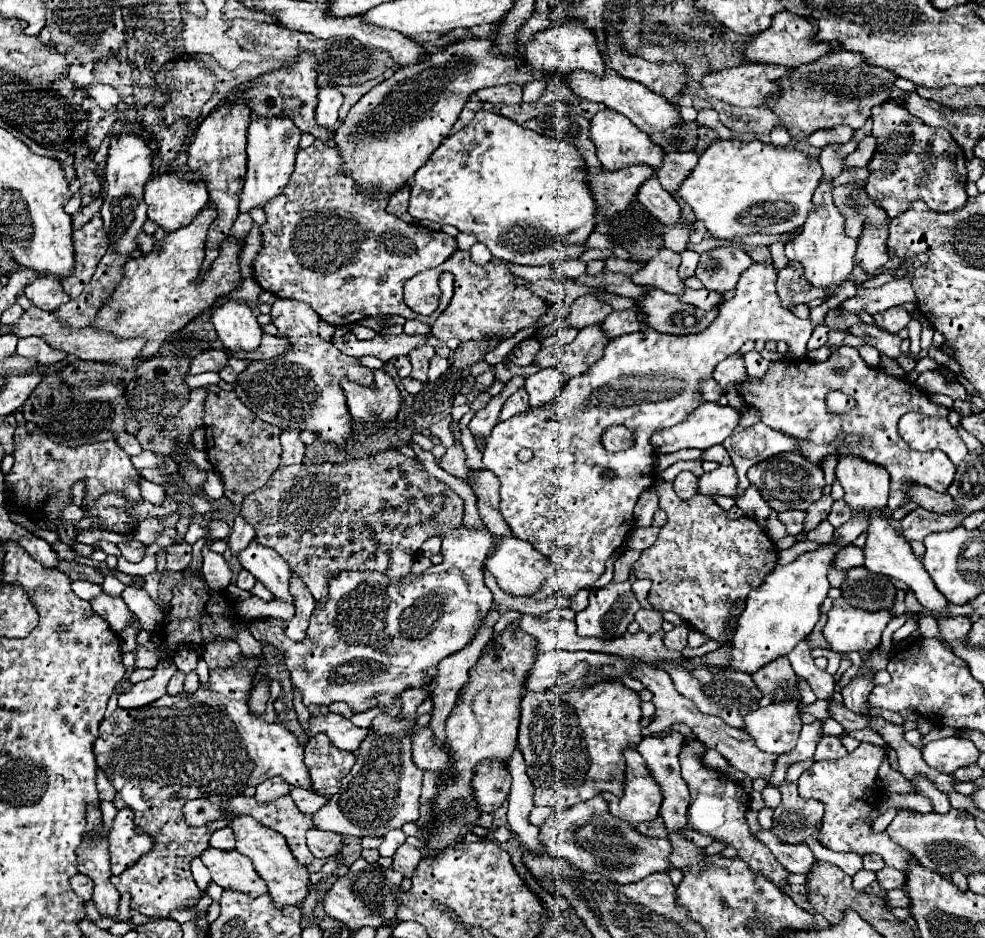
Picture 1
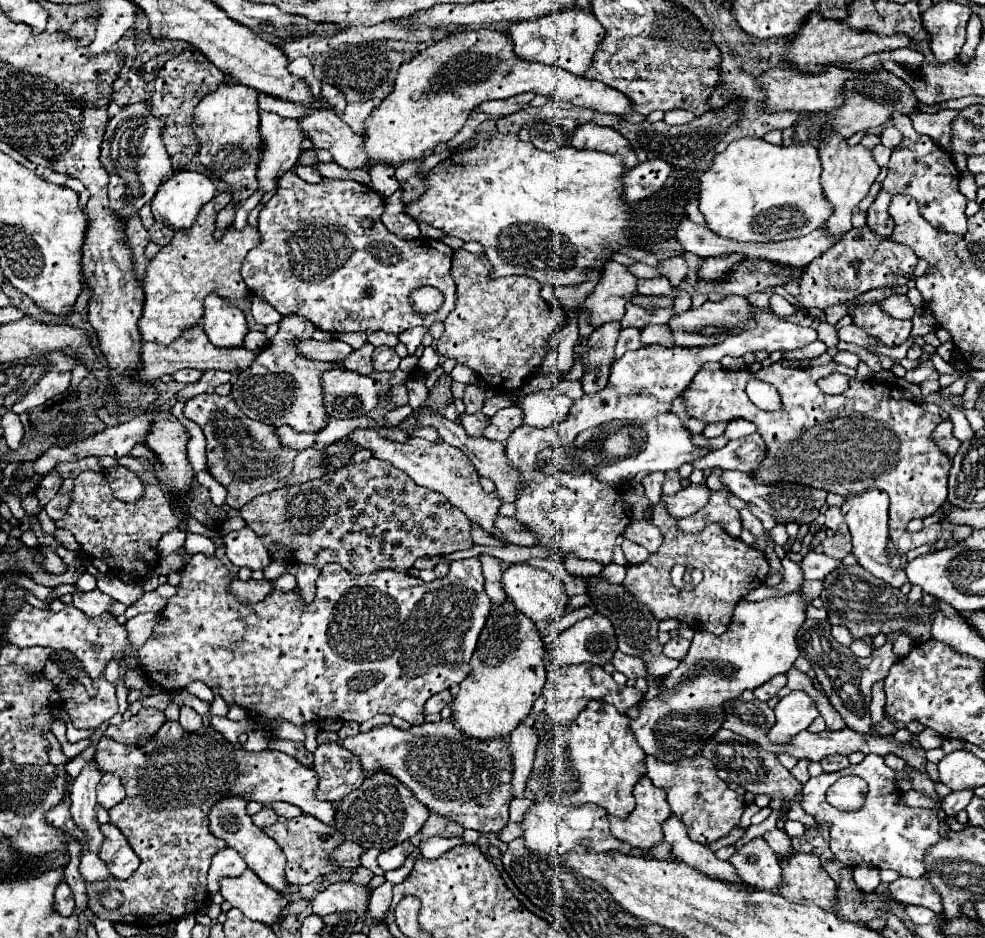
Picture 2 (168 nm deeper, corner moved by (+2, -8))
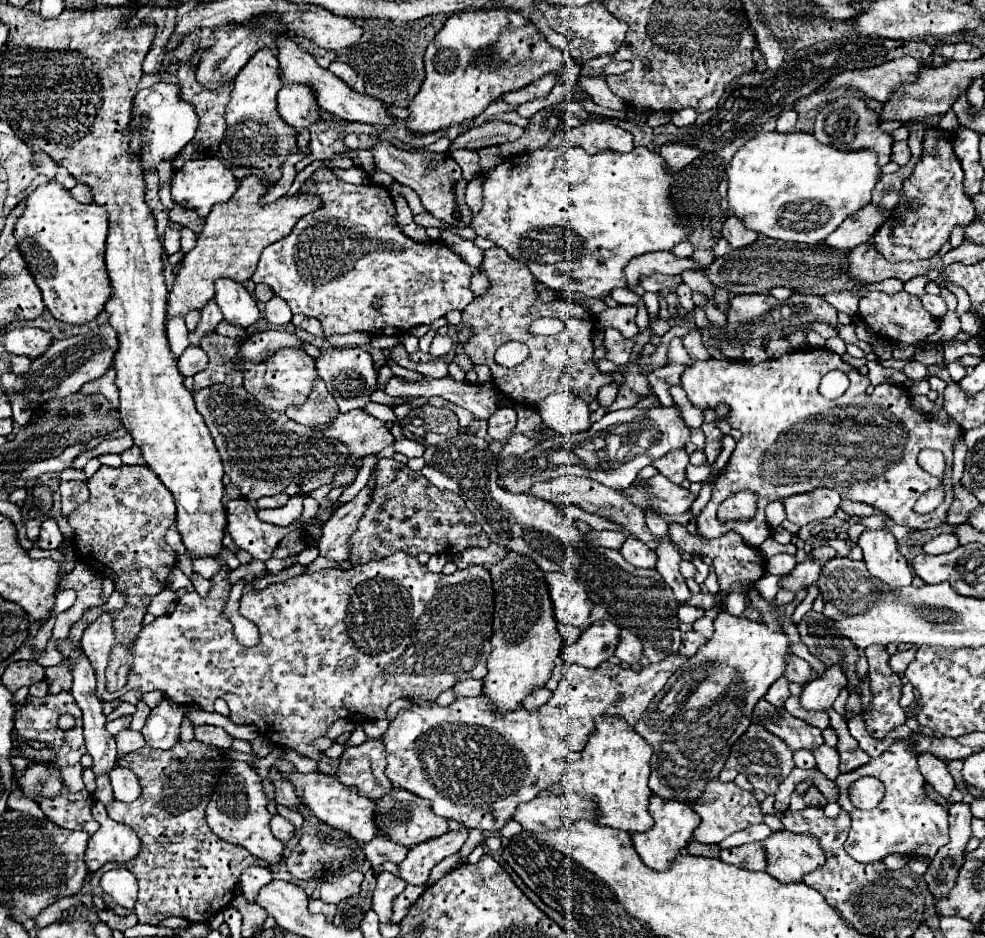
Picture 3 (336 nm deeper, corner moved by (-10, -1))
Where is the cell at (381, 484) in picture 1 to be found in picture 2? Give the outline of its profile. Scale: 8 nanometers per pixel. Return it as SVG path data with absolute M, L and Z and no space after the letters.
M373 457L365 463L351 463L321 479L287 489L275 489L273 493L255 497L255 501L249 501L241 509L241 517L245 519L247 527L261 537L273 559L307 563L319 569L329 563L339 563L353 575L367 575L381 569L407 573L419 557L449 555L475 545L471 539L471 523L457 507L449 505L441 493L419 487L401 469Z

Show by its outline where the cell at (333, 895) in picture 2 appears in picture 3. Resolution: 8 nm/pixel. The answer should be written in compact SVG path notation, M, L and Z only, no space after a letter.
M359 870L333 876L325 882L321 882L321 900L327 904L339 904L341 900L359 894L363 882L363 874Z

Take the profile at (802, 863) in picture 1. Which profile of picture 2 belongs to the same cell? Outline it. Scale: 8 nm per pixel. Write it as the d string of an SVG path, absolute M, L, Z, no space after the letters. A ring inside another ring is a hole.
M781 829L767 831L767 833L763 835L763 839L765 839L773 849L775 849L775 853L777 853L779 857L787 857L787 855L793 853L793 847L791 847L791 841L789 841L787 833L781 831ZM777 849L779 849L779 851L777 851Z

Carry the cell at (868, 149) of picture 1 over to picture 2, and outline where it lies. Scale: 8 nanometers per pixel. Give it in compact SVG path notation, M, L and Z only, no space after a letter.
M883 145L873 147L873 157L875 157L875 163L877 163L879 167L887 167L889 155L891 155L891 149L887 149L887 147L883 147Z

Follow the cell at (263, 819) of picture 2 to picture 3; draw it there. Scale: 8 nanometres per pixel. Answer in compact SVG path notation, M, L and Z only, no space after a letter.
M275 814L275 816L271 818L271 832L273 832L283 844L287 844L287 842L293 838L295 826L293 826L287 818L283 818L281 814Z

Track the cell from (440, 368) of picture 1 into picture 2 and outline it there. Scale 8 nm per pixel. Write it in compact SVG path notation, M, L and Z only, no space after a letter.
M425 347L423 355L421 355L421 359L419 359L419 367L421 367L425 373L431 373L431 371L437 369L437 365L439 365L439 355L437 355L437 351L435 351L433 347Z

